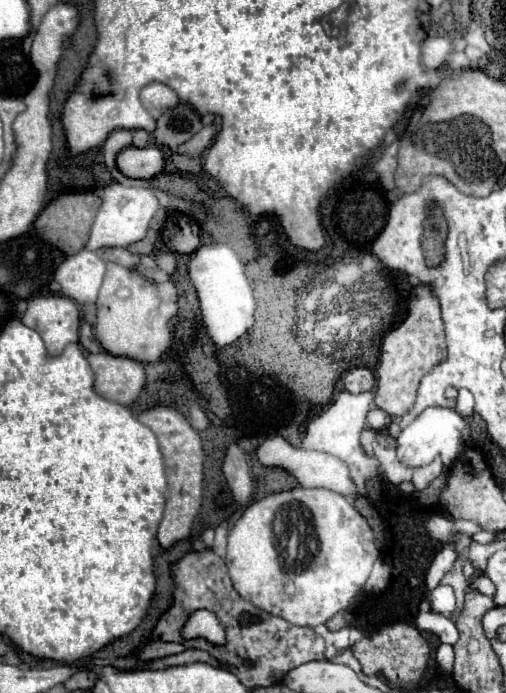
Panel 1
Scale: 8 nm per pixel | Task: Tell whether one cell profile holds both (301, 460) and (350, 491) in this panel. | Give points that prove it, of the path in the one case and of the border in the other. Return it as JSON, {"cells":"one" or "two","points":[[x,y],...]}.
{"cells":"one","points":[[306,461]]}

